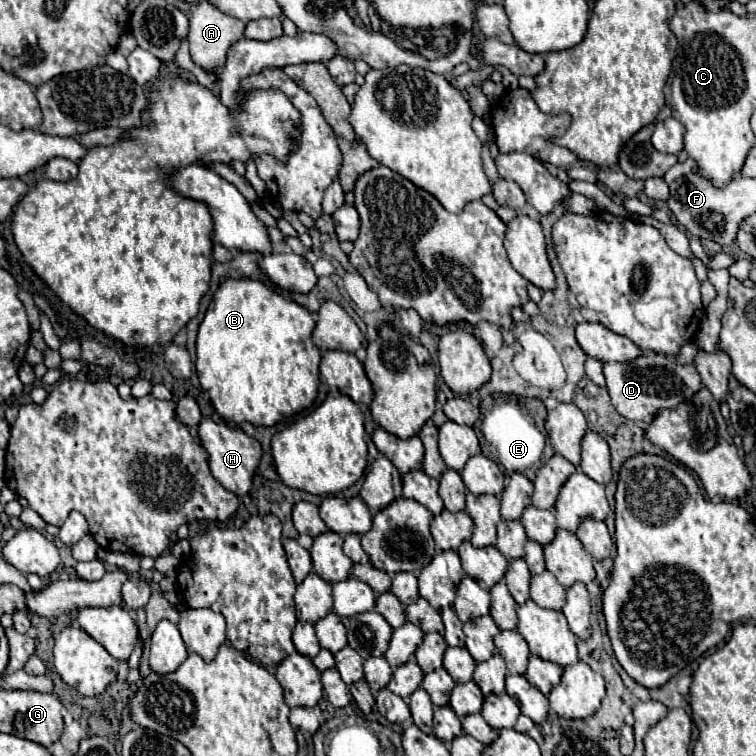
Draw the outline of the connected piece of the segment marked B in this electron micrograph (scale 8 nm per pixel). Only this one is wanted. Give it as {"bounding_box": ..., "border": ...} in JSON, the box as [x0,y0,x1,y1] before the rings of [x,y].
{"bounding_box":[195,279,321,427],"border":[[[223,279],[223,283],[219,285],[219,289],[215,291],[213,295],[213,303],[209,305],[207,313],[205,313],[205,319],[201,321],[199,325],[199,335],[197,335],[197,361],[195,361],[195,367],[197,367],[197,373],[199,373],[199,383],[201,387],[209,393],[211,397],[211,403],[213,407],[217,409],[217,413],[227,419],[227,421],[235,421],[235,423],[241,423],[241,421],[247,421],[255,427],[263,425],[263,427],[273,427],[275,423],[291,417],[293,413],[299,413],[301,409],[309,407],[315,397],[317,397],[317,385],[319,385],[319,361],[321,361],[321,351],[313,345],[311,341],[311,331],[315,327],[315,321],[313,321],[313,315],[297,305],[295,301],[291,299],[285,299],[283,295],[275,293],[273,289],[269,289],[267,285],[263,285],[259,279]]]}

